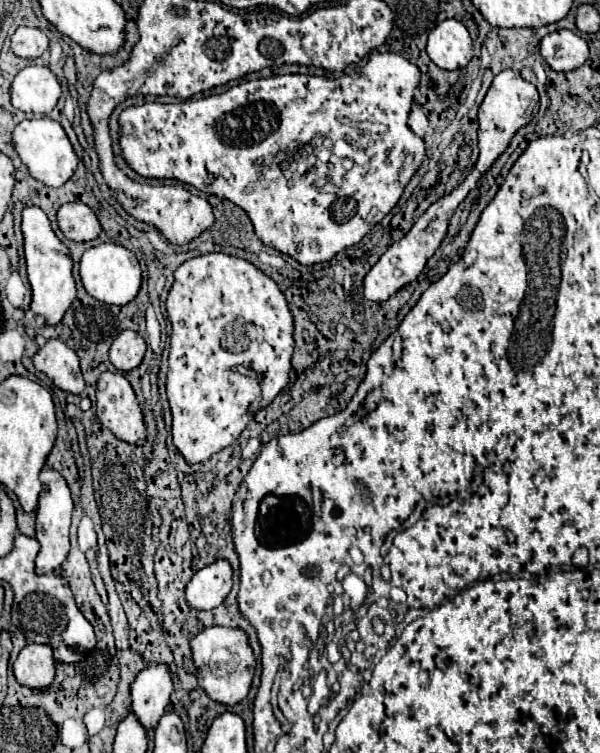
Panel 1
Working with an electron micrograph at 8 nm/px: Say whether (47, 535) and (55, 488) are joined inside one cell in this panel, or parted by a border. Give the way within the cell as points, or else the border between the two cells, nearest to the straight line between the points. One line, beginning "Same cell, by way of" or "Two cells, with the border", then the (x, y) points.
Same cell, by way of (51, 530)

